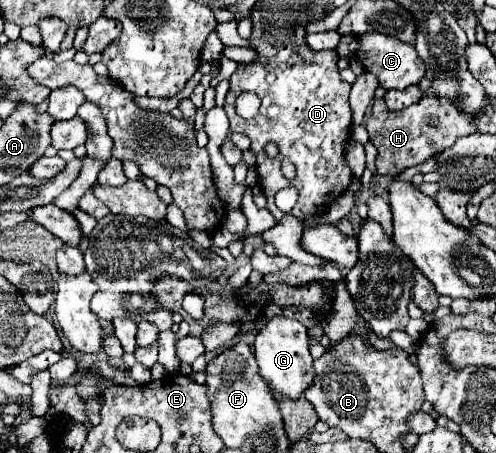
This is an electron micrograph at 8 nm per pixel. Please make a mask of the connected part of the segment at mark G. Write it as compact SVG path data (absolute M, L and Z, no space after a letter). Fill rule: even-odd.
M273 317L263 331L257 333L255 343L255 357L259 365L259 375L265 379L269 385L269 391L273 397L289 397L289 399L299 399L309 385L313 383L315 367L313 367L313 357L309 353L309 337L307 337L307 327L299 323L297 319L277 319Z

